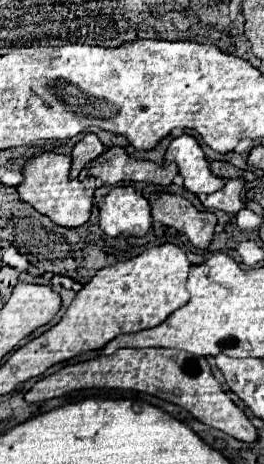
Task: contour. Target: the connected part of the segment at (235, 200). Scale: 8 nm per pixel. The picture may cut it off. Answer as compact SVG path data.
M229 179L229 181L225 181L223 189L205 197L203 207L219 209L223 213L237 213L239 209L245 207L243 201L241 201L241 189L243 189L241 179Z

